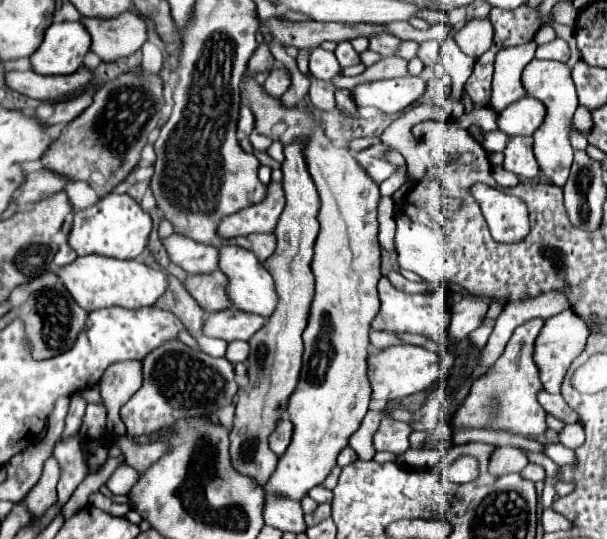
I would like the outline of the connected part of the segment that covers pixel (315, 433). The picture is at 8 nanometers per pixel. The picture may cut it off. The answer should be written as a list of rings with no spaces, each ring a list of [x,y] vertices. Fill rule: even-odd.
[[[257,80],[245,84],[247,96],[251,100],[251,110],[255,114],[255,130],[273,140],[281,140],[283,144],[293,142],[299,136],[309,136],[309,144],[305,146],[305,158],[309,166],[309,174],[317,186],[321,208],[319,208],[319,236],[315,240],[311,270],[315,276],[315,296],[311,304],[309,324],[303,332],[305,354],[303,368],[297,390],[289,398],[287,416],[293,424],[293,438],[287,452],[279,458],[277,470],[265,484],[265,490],[271,494],[283,494],[295,500],[301,500],[313,486],[321,484],[331,468],[335,466],[337,454],[349,444],[351,434],[359,428],[363,416],[367,414],[367,406],[371,400],[371,384],[367,378],[367,356],[369,356],[369,332],[371,322],[379,310],[377,298],[377,282],[381,278],[379,272],[379,242],[377,242],[377,206],[381,200],[379,184],[361,168],[355,154],[347,146],[335,146],[319,126],[315,126],[313,114],[305,108],[283,108],[279,100],[267,96]]]

